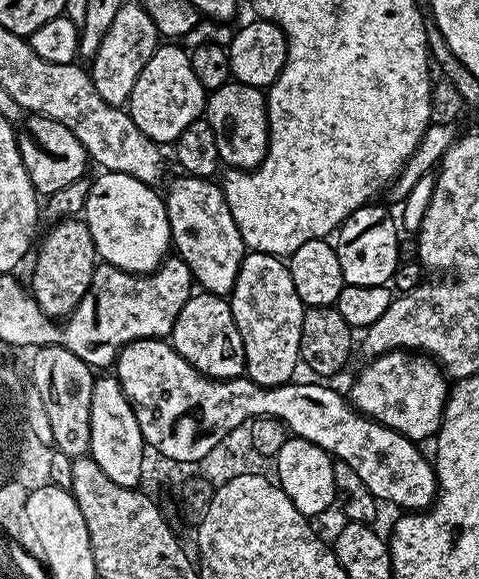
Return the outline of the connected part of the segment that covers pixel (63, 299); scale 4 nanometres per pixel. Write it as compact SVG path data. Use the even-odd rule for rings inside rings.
M82 219L59 221L46 233L48 234L44 238L39 238L38 248L35 250L36 262L32 265L30 292L46 316L63 319L70 316L87 295L98 258L88 224Z

